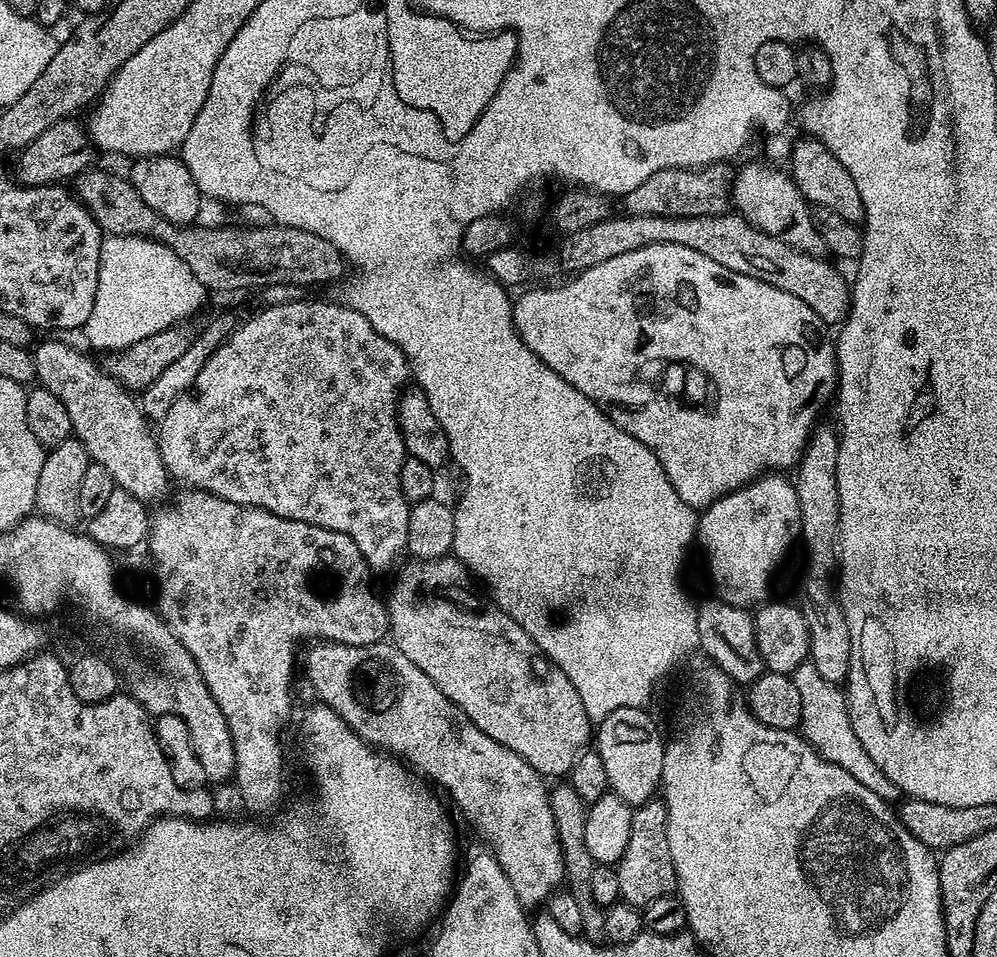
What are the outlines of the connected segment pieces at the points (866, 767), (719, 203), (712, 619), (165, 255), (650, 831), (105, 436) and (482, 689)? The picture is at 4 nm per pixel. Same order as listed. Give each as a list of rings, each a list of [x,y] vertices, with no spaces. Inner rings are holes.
[[[805,662],[798,666],[798,670],[793,672],[792,681],[794,686],[798,686],[798,694],[802,697],[802,718],[800,719],[799,731],[810,747],[818,753],[822,759],[834,762],[834,766],[842,766],[846,774],[853,778],[858,778],[866,790],[874,790],[878,798],[889,802],[896,802],[901,799],[902,793],[886,774],[878,767],[878,762],[866,754],[866,749],[862,747],[862,742],[858,742],[858,734],[854,734],[854,726],[850,722],[848,713],[848,701],[845,693],[837,685],[826,682],[818,670],[814,670],[811,662]]]
[[[727,163],[708,164],[702,168],[663,168],[642,186],[634,186],[622,198],[623,211],[630,216],[722,216],[729,211],[732,199],[733,169],[728,169]]]
[[[719,598],[699,601],[696,610],[699,651],[709,656],[715,667],[725,672],[737,686],[755,682],[765,672],[762,658],[758,654],[758,642],[754,638],[753,613]]]
[[[105,235],[100,242],[100,265],[98,266],[98,290],[94,298],[94,310],[90,310],[90,318],[85,322],[82,335],[90,343],[99,340],[113,340],[113,345],[127,346],[135,340],[150,338],[150,334],[158,334],[158,330],[166,330],[170,326],[187,321],[204,304],[206,289],[194,274],[190,274],[190,266],[174,254],[174,250],[162,242],[150,240],[142,236]]]
[[[650,799],[633,811],[630,842],[626,842],[626,854],[622,854],[615,870],[618,874],[620,900],[636,908],[643,909],[645,904],[654,902],[654,898],[662,898],[676,892],[676,871],[668,837],[668,811],[663,799]]]
[[[44,340],[40,345],[37,343],[35,345],[34,351],[31,353],[33,358],[33,364],[36,367],[35,379],[38,381],[39,387],[50,390],[50,394],[54,394],[62,402],[62,406],[66,406],[66,414],[70,414],[70,422],[72,423],[72,436],[82,442],[82,446],[86,446],[88,451],[88,459],[93,464],[98,466],[106,466],[106,471],[110,473],[110,478],[114,478],[117,488],[126,490],[130,494],[134,494],[134,498],[138,498],[145,504],[145,506],[155,505],[157,502],[155,500],[160,500],[164,495],[167,497],[168,484],[170,485],[170,477],[166,466],[162,462],[162,454],[160,453],[160,445],[158,443],[157,437],[154,435],[153,425],[150,423],[148,416],[145,415],[143,408],[141,408],[141,401],[137,399],[133,393],[129,392],[128,389],[121,386],[110,373],[104,371],[103,367],[99,363],[96,364],[87,356],[84,352],[79,352],[72,344],[67,344],[64,340]]]
[[[449,554],[437,560],[412,558],[409,561],[409,564],[401,563],[395,569],[391,577],[393,578],[392,589],[389,590],[388,596],[386,595],[391,643],[395,644],[398,650],[402,650],[402,654],[406,654],[406,658],[410,658],[410,662],[414,662],[414,666],[418,666],[418,670],[422,670],[422,674],[426,674],[426,678],[430,678],[430,682],[434,682],[434,686],[438,686],[438,690],[442,690],[442,694],[446,694],[446,698],[450,698],[450,702],[454,702],[454,706],[458,706],[462,714],[466,714],[466,718],[470,718],[470,722],[478,726],[478,730],[482,730],[482,734],[490,734],[494,742],[502,742],[506,750],[514,750],[514,754],[526,758],[526,762],[530,762],[530,766],[534,766],[534,770],[538,770],[541,776],[567,777],[571,773],[574,762],[581,752],[589,747],[594,736],[594,721],[586,714],[582,706],[582,698],[578,698],[578,690],[574,682],[570,682],[570,678],[566,678],[564,671],[548,659],[548,655],[533,642],[530,634],[526,634],[526,630],[522,630],[522,626],[518,626],[518,622],[510,618],[510,614],[506,614],[498,605],[492,603],[487,595],[479,596],[474,589],[468,588],[474,584],[474,577],[468,571],[468,567],[461,560],[456,559],[455,555]]]

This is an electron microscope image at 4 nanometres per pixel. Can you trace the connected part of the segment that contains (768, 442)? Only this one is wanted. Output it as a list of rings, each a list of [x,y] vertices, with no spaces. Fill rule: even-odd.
[[[677,244],[642,246],[642,250],[630,250],[630,254],[618,254],[618,258],[606,258],[606,262],[598,262],[598,266],[590,266],[584,272],[575,273],[571,278],[565,280],[568,281],[565,284],[558,285],[557,288],[532,286],[527,290],[521,291],[519,293],[519,295],[521,294],[520,297],[518,295],[515,297],[512,306],[512,321],[516,327],[516,333],[522,338],[522,342],[526,342],[526,346],[530,346],[530,350],[534,350],[534,354],[538,354],[538,358],[542,358],[542,362],[546,362],[546,366],[550,366],[550,370],[554,370],[554,374],[566,378],[566,382],[570,382],[570,386],[574,386],[574,390],[586,394],[586,398],[590,398],[590,402],[598,405],[603,410],[604,415],[609,416],[622,430],[626,430],[626,434],[638,438],[638,442],[642,442],[642,446],[646,446],[656,455],[658,462],[662,462],[662,470],[666,470],[666,478],[670,482],[670,486],[674,486],[674,490],[678,490],[678,498],[682,498],[682,502],[686,502],[686,506],[703,510],[709,504],[713,504],[718,497],[724,496],[728,492],[733,492],[736,488],[747,484],[749,480],[765,475],[769,470],[795,469],[804,454],[804,447],[808,445],[808,438],[812,435],[812,429],[817,427],[818,420],[816,420],[816,415],[819,414],[820,407],[831,396],[833,399],[834,393],[838,388],[836,346],[833,337],[830,335],[824,321],[818,318],[818,314],[814,314],[814,310],[810,310],[810,306],[806,306],[806,302],[801,302],[800,299],[794,298],[794,294],[786,294],[786,290],[778,290],[778,286],[770,286],[770,282],[762,282],[758,278],[750,278],[746,274],[738,274],[734,270],[726,270],[726,266],[718,266],[718,262],[712,261],[711,258],[706,258],[706,254],[698,254],[698,250],[690,250],[690,246],[678,246]]]

